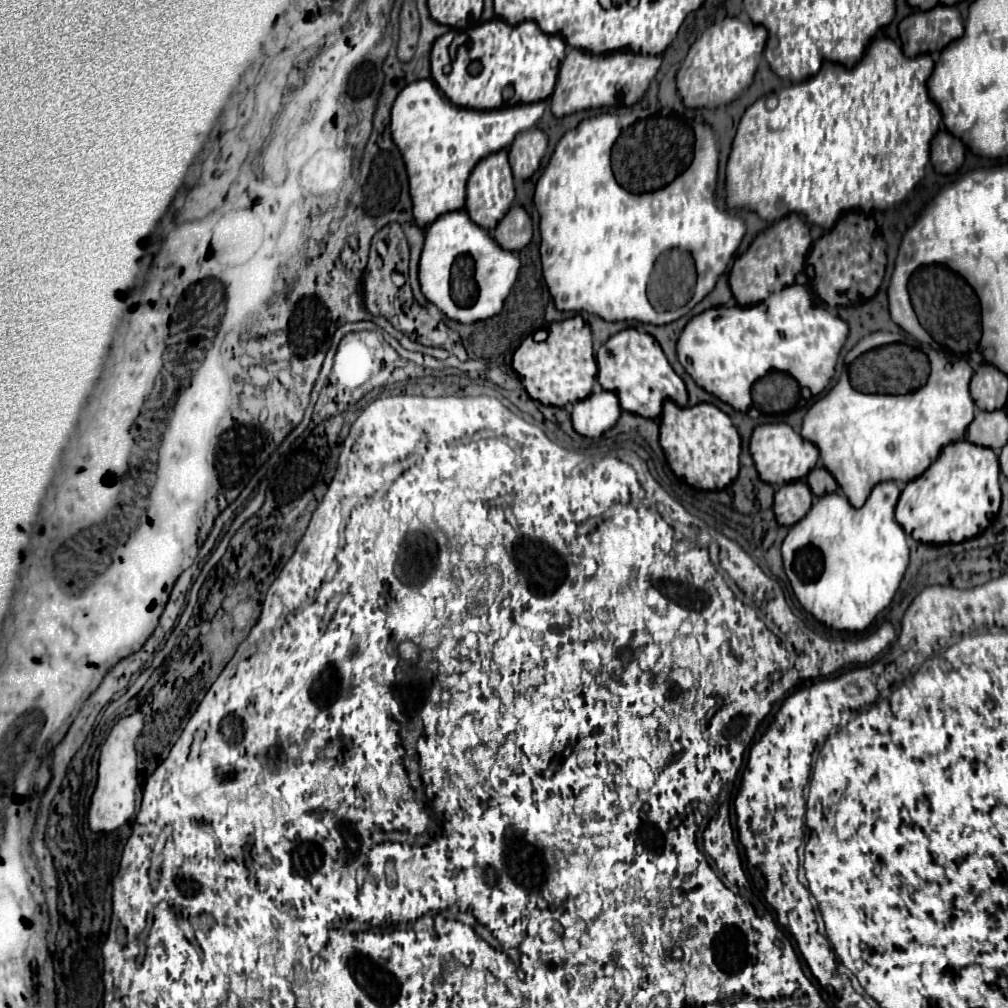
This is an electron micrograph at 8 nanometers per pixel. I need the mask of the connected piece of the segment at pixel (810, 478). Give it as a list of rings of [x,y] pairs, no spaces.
[[[822,466],[814,468],[814,470],[806,476],[806,482],[808,482],[808,486],[812,488],[812,494],[814,494],[814,496],[824,496],[824,494],[830,494],[830,492],[834,492],[834,490],[838,488],[834,476],[832,476],[826,468],[822,468]]]

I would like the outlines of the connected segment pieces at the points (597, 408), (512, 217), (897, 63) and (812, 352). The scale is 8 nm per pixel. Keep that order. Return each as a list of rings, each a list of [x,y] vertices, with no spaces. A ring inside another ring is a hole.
[[[598,392],[574,404],[572,424],[582,436],[600,436],[610,430],[620,416],[618,396],[614,392]]]
[[[512,206],[494,230],[494,240],[500,248],[522,250],[532,240],[532,220],[522,206]]]
[[[880,38],[880,40],[870,42],[868,52],[860,60],[860,64],[856,64],[852,70],[832,68],[830,72],[820,72],[814,78],[804,80],[796,86],[782,88],[780,102],[774,110],[766,108],[764,98],[756,100],[752,106],[746,108],[746,112],[738,124],[738,132],[734,136],[734,142],[732,142],[732,152],[730,152],[728,166],[726,166],[726,204],[730,208],[746,208],[750,212],[756,212],[760,218],[764,218],[768,222],[776,222],[776,220],[784,218],[786,214],[796,212],[796,214],[802,214],[810,224],[830,230],[834,226],[838,214],[844,210],[860,208],[868,214],[872,210],[886,210],[886,208],[902,202],[914,190],[914,186],[924,178],[926,164],[930,160],[930,140],[934,138],[934,134],[938,132],[938,126],[940,126],[940,110],[930,100],[928,90],[926,90],[926,80],[932,74],[932,68],[934,68],[934,62],[930,56],[908,60],[892,40]]]
[[[792,284],[750,308],[720,306],[694,316],[678,338],[678,360],[698,386],[746,412],[752,402],[750,388],[768,368],[784,368],[814,396],[820,394],[834,374],[846,336],[848,324],[842,318],[830,314],[808,286]]]

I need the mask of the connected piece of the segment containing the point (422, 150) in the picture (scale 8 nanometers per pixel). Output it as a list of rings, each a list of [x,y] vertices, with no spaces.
[[[418,80],[416,84],[404,86],[392,106],[392,140],[400,148],[400,154],[404,156],[416,224],[420,224],[420,228],[426,230],[438,216],[452,210],[462,210],[466,202],[466,180],[476,162],[492,152],[508,148],[518,132],[536,126],[544,114],[544,108],[546,108],[544,102],[534,102],[500,110],[470,110],[450,104],[448,98],[436,88],[432,80]]]

